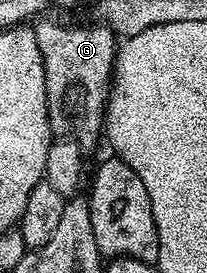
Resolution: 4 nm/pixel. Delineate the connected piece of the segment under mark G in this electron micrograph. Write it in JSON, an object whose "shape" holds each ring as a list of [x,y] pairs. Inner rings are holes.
{"shape":[[[42,22],[33,27],[44,60],[51,131],[58,136],[73,138],[86,152],[90,152],[104,130],[116,57],[116,35],[107,26],[93,25],[65,26],[62,22]]]}

